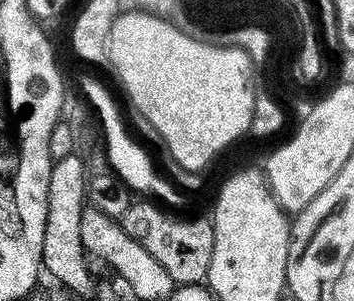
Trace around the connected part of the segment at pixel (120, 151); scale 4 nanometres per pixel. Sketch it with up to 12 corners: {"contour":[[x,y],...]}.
{"contour":[[95,77],[83,93],[103,128],[105,161],[136,194],[179,207],[184,194],[127,134]]}

